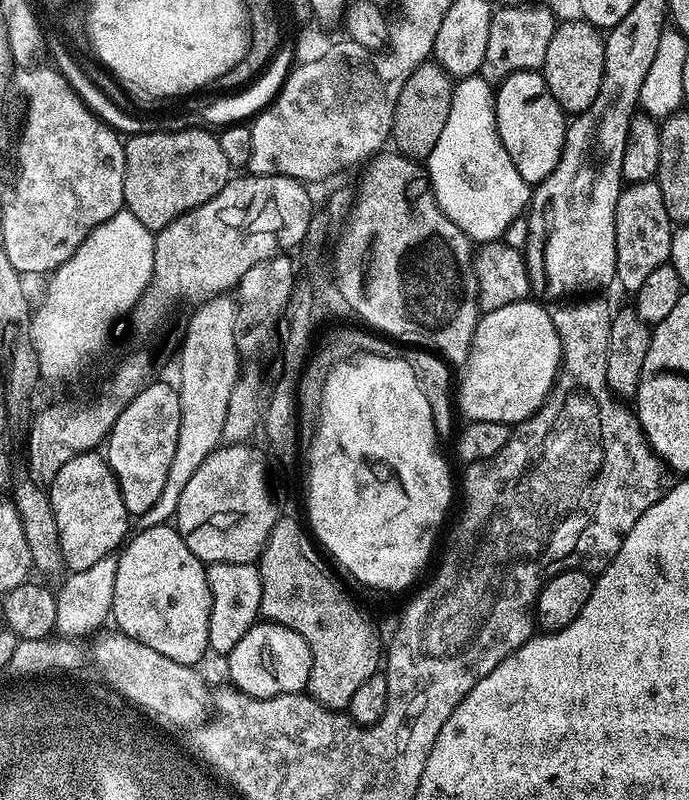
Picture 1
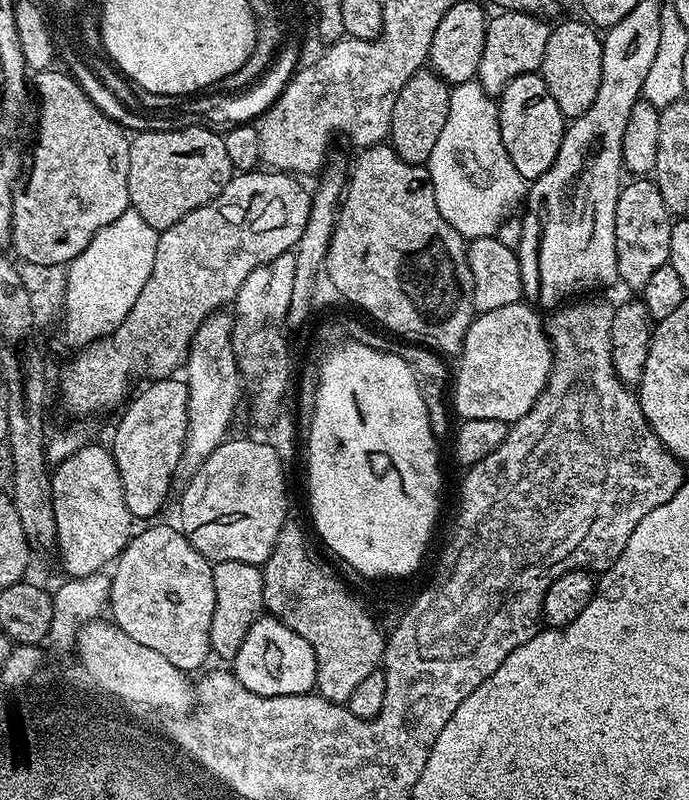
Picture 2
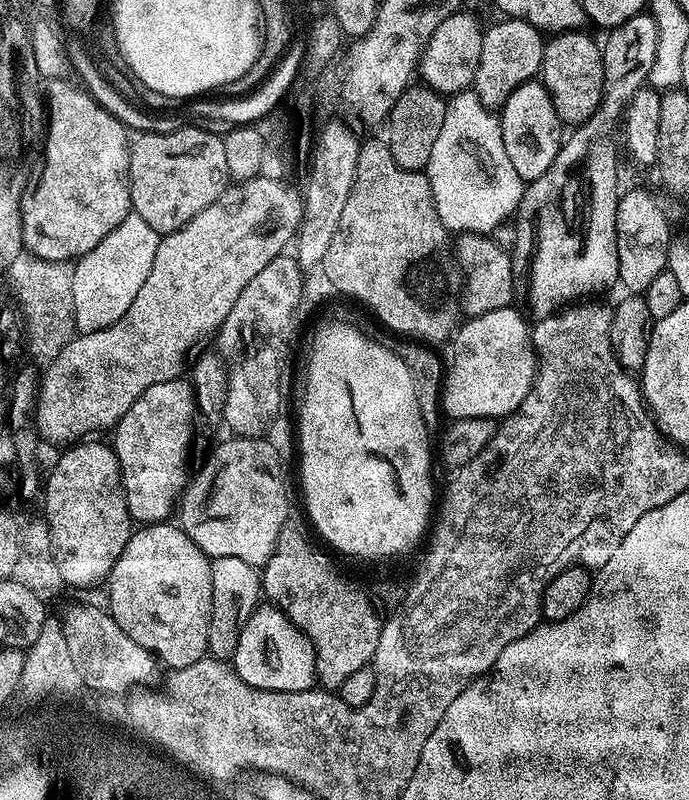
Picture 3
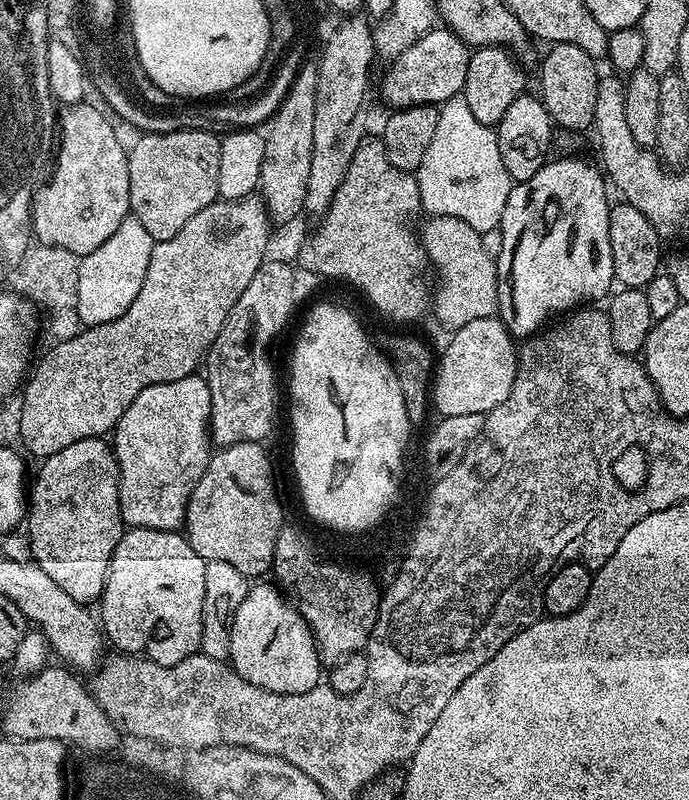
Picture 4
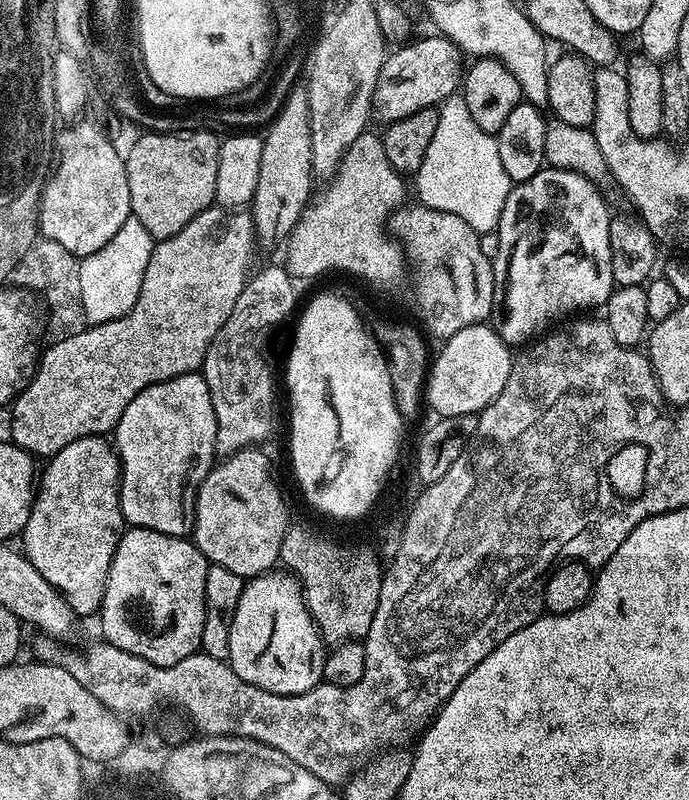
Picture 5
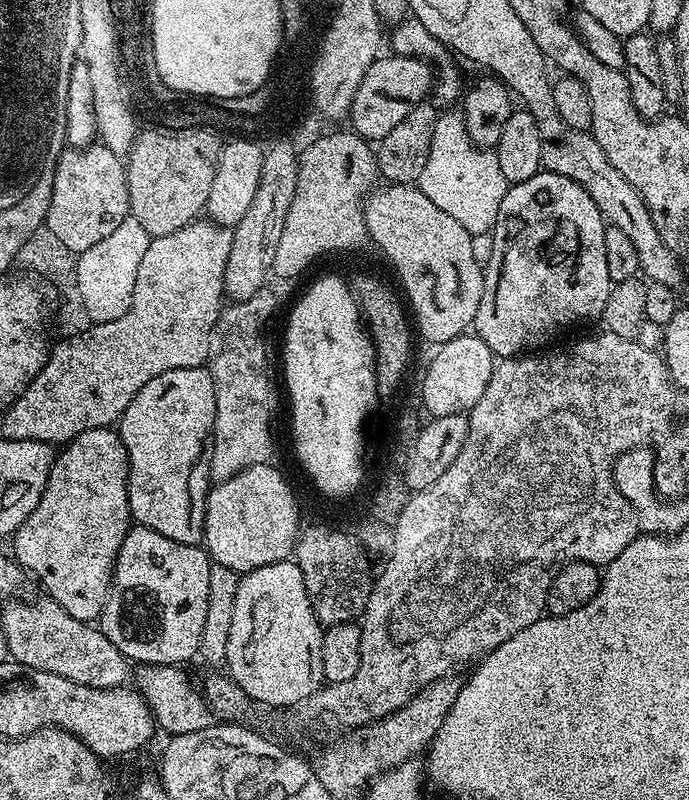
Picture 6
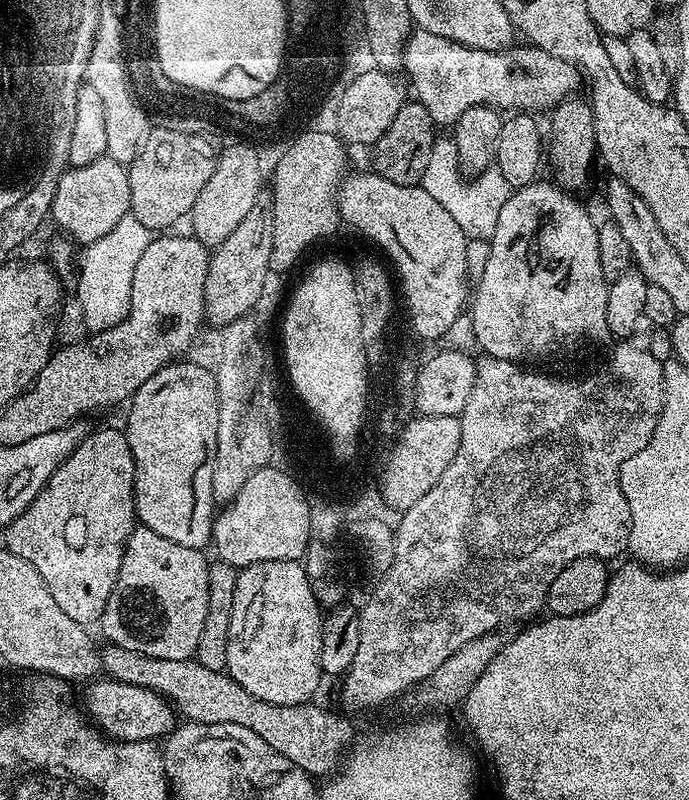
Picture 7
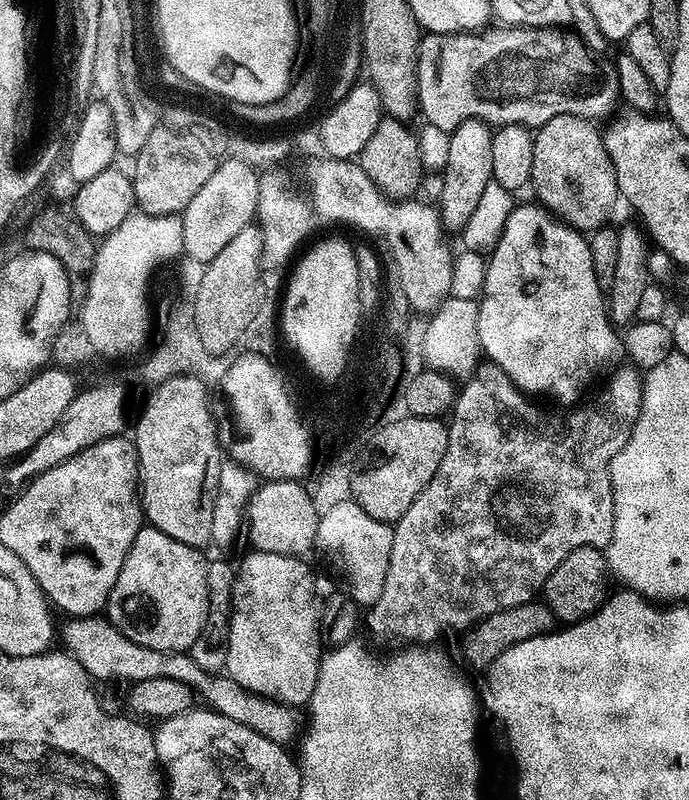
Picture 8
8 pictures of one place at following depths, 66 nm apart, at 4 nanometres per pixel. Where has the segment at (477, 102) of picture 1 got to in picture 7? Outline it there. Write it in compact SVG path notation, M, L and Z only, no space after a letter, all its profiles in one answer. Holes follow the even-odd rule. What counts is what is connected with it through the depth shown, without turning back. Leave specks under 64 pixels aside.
M437 139L430 154L430 163L426 166L426 174L422 186L430 198L438 198L442 206L450 213L450 218L462 226L468 239L484 239L491 241L494 226L498 226L498 213L502 206L512 197L513 188L502 178L502 170L495 166L485 169L484 172L466 178L458 162L455 139ZM468 179L468 180L464 180Z

